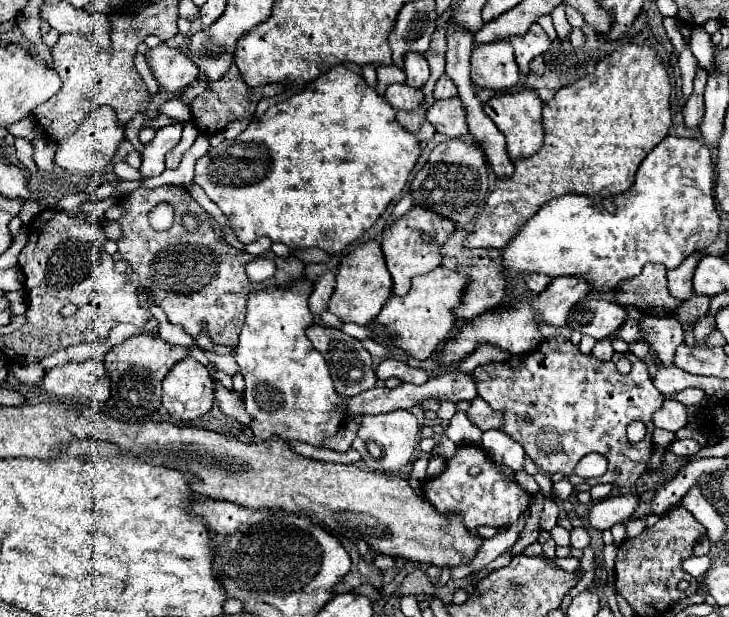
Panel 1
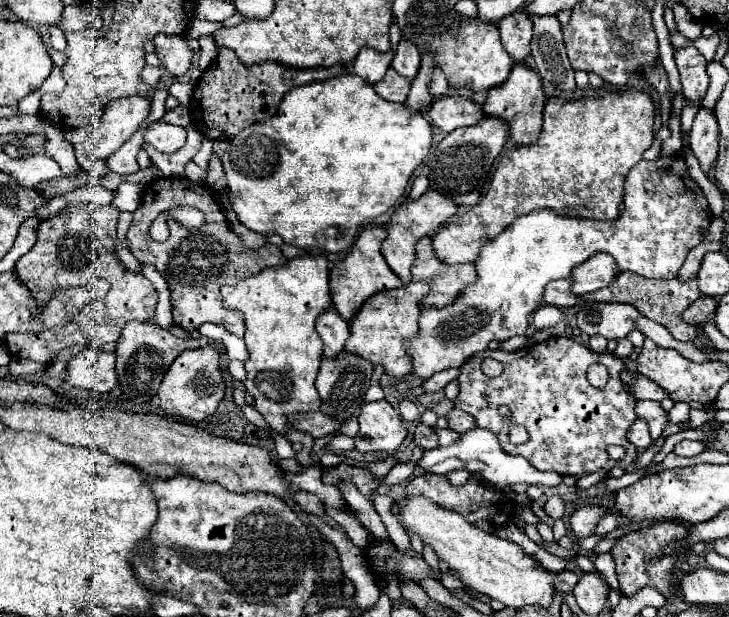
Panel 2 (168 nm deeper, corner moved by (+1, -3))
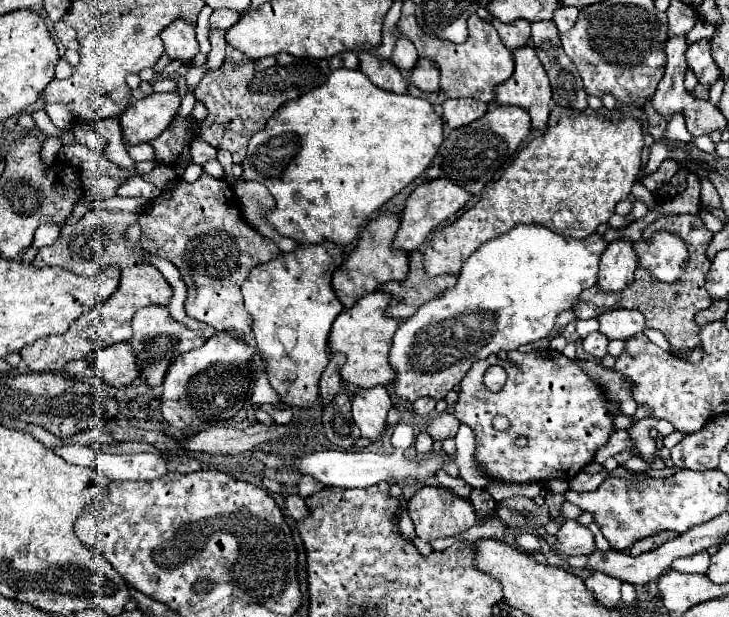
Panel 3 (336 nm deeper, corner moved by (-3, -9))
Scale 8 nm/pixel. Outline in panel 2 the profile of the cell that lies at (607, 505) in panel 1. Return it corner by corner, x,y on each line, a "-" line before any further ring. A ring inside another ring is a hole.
579,507
573,511
571,519
569,519
569,531
573,537
577,539
585,539
591,537
595,533
595,525
597,521
607,515
609,511
605,507

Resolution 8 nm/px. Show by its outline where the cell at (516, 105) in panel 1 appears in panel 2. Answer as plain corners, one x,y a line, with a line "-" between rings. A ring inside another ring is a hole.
521,63
521,67
513,67
513,71
509,73
505,83
501,83
495,89
489,89
483,111
485,111
485,115
507,121
511,127
511,139
517,145
529,145
529,143
535,143
541,133
545,101
547,101
547,97
543,93
541,77
535,71
531,71
525,63

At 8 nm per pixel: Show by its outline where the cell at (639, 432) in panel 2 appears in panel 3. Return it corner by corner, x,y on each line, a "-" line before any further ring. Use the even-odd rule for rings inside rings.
621,429
621,431
615,431
615,433
609,437
607,445
603,445
603,447
595,453
595,461
597,461
597,463
605,463
607,457
613,457
613,455
617,455
617,453
621,453
621,451
631,451
631,449
635,449
635,441
631,439
631,435
629,435
625,429

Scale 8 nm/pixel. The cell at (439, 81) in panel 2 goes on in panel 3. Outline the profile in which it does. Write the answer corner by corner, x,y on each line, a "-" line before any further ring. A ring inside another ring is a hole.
419,59
415,69
411,71
411,81
417,89
425,91
425,93
437,93
441,89
441,73
437,69
437,65
429,59

